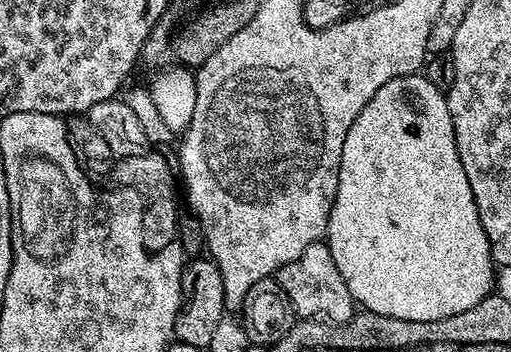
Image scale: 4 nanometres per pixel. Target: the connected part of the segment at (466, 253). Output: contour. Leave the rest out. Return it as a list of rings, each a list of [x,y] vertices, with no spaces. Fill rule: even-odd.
[[[411,73],[398,79],[390,79],[390,83],[386,83],[386,87],[381,87],[375,93],[374,99],[370,99],[370,103],[366,103],[366,107],[362,107],[362,111],[358,111],[358,119],[354,119],[354,123],[346,135],[346,143],[342,143],[338,191],[334,199],[334,207],[330,211],[326,244],[342,279],[346,279],[346,287],[350,291],[353,302],[369,313],[386,315],[394,319],[406,319],[407,321],[441,321],[450,315],[470,311],[470,307],[474,307],[493,292],[492,244],[486,239],[486,231],[478,219],[474,191],[470,191],[470,179],[466,179],[462,159],[456,150],[454,123],[450,119],[448,98],[445,90],[434,87],[434,83],[430,83],[430,79],[426,79],[420,73]]]

